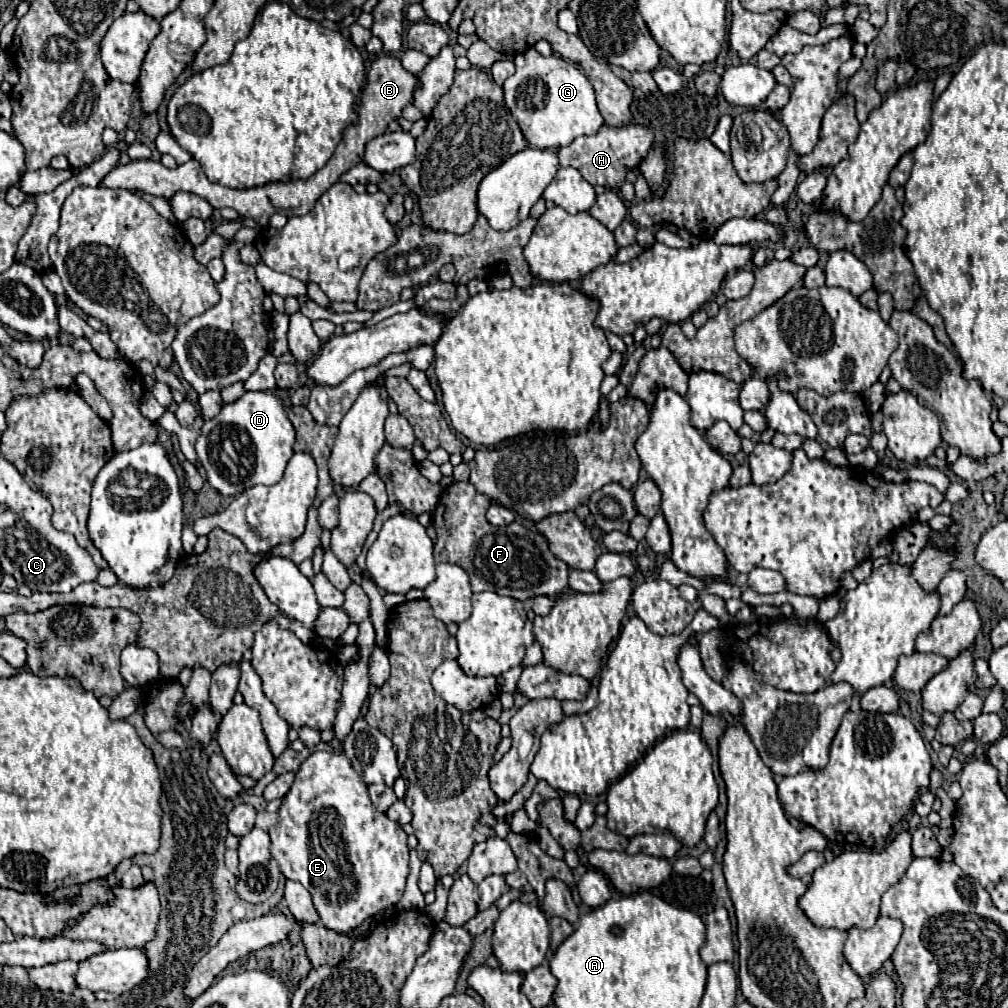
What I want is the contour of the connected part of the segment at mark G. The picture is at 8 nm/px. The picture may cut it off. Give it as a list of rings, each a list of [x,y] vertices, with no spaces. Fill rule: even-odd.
[[[533,48],[515,56],[517,72],[503,84],[505,106],[517,120],[525,140],[535,148],[567,146],[575,136],[597,134],[605,124],[597,102],[593,84],[575,66],[559,56],[541,56]]]

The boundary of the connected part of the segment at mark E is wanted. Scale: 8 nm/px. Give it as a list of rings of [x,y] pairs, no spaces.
[[[315,752],[303,762],[291,792],[285,796],[283,806],[277,812],[277,822],[269,828],[269,836],[271,856],[279,862],[285,878],[301,882],[311,892],[321,922],[335,932],[349,932],[357,928],[363,920],[395,906],[403,896],[409,874],[407,834],[401,824],[395,824],[385,814],[375,812],[367,796],[367,786],[359,780],[359,776],[355,776],[355,770],[347,764],[347,758],[341,752]]]

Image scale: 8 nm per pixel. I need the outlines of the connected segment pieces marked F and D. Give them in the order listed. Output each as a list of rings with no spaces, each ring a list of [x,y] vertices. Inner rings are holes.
[[[453,482],[443,490],[443,496],[433,512],[433,526],[437,530],[435,562],[451,562],[461,566],[471,580],[473,592],[497,592],[515,600],[529,600],[535,596],[559,596],[567,590],[571,568],[553,556],[549,542],[537,532],[513,522],[507,530],[489,524],[485,514],[489,508],[487,496],[479,494],[471,482]]]
[[[245,392],[239,400],[225,404],[213,420],[203,424],[203,432],[195,444],[201,466],[207,472],[207,482],[223,496],[237,496],[255,484],[277,484],[283,470],[293,456],[295,428],[287,418],[287,412],[277,396],[271,392]],[[231,438],[239,454],[239,464],[235,464],[223,450],[223,440]]]

